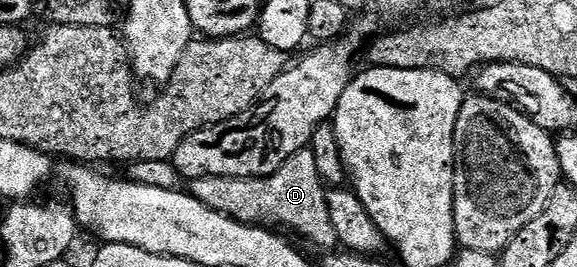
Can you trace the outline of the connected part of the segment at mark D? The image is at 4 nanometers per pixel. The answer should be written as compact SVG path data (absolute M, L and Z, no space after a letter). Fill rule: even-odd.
M310 148L301 149L292 159L288 159L271 177L205 177L190 181L190 196L208 207L229 217L235 217L245 225L279 227L283 225L302 237L307 237L318 249L334 251L339 248L336 226L328 216L328 189L322 176L316 171L316 155Z

